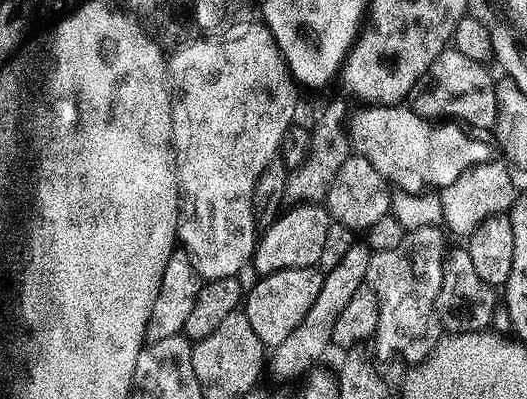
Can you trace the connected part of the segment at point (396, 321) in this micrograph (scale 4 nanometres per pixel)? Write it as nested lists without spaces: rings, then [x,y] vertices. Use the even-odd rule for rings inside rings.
[[[438,226],[407,230],[396,248],[371,253],[365,285],[371,286],[380,300],[380,324],[372,339],[379,355],[397,356],[403,363],[417,364],[434,351],[443,337],[444,327],[435,307],[441,288],[442,261],[448,249],[441,233]]]

